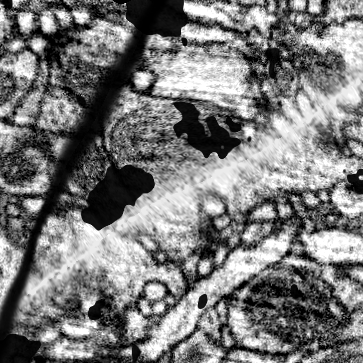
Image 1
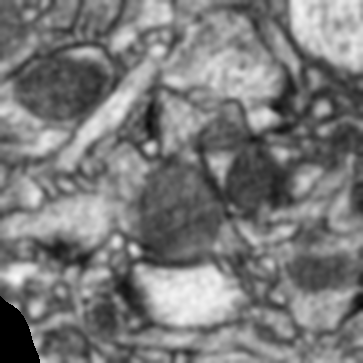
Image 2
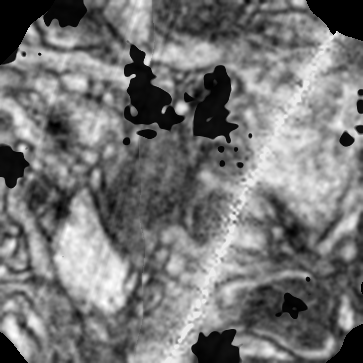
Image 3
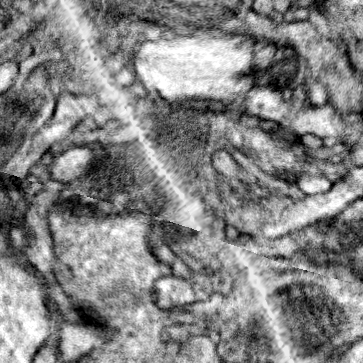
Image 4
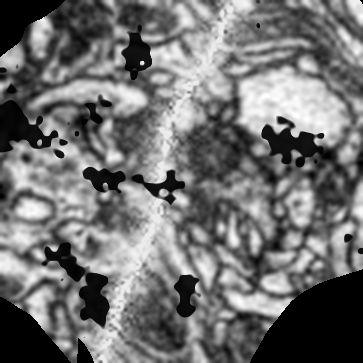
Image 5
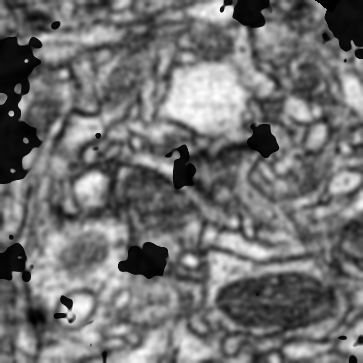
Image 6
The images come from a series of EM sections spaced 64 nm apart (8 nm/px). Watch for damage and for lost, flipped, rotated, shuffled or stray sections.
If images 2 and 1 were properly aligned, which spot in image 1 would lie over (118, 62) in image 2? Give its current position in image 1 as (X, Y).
(222, 319)

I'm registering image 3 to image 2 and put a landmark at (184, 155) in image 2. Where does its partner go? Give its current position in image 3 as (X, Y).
(192, 140)

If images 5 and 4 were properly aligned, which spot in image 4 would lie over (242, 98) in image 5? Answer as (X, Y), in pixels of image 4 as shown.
(157, 90)

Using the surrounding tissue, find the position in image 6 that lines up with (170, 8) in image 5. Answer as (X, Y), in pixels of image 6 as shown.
(38, 98)

